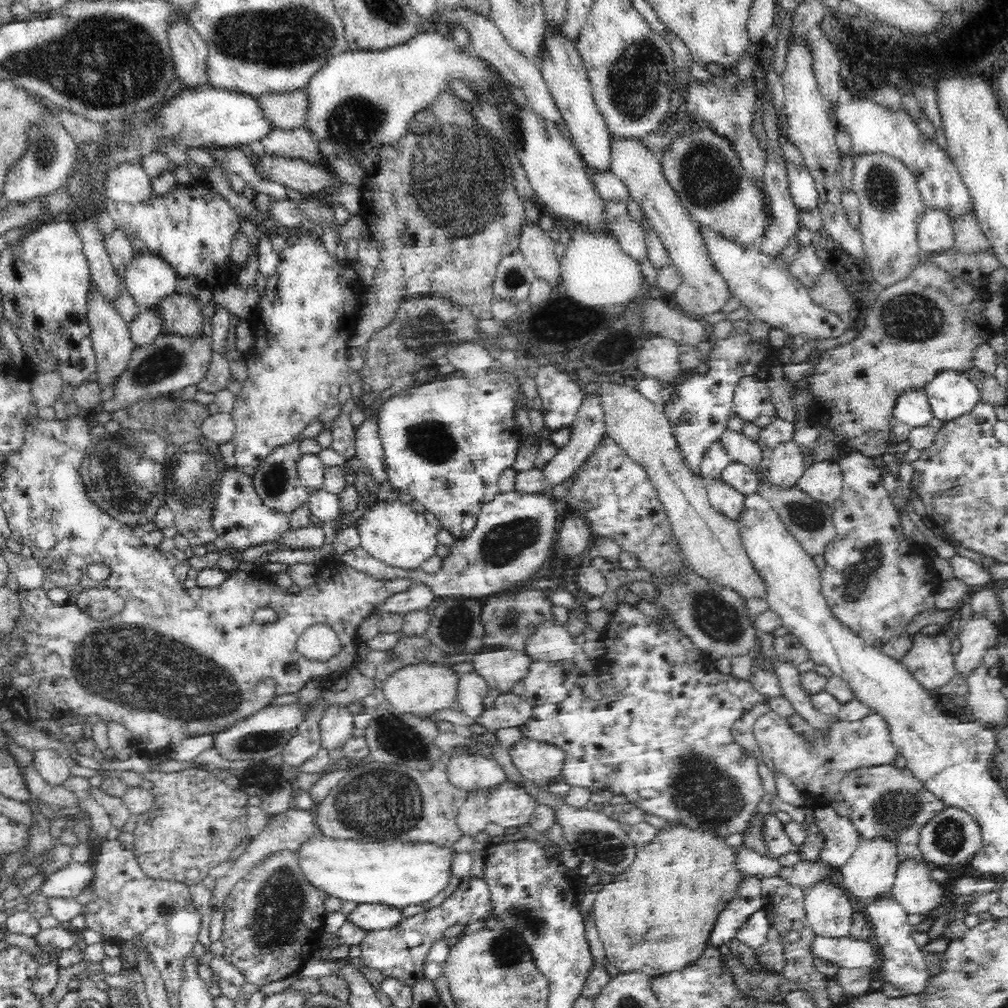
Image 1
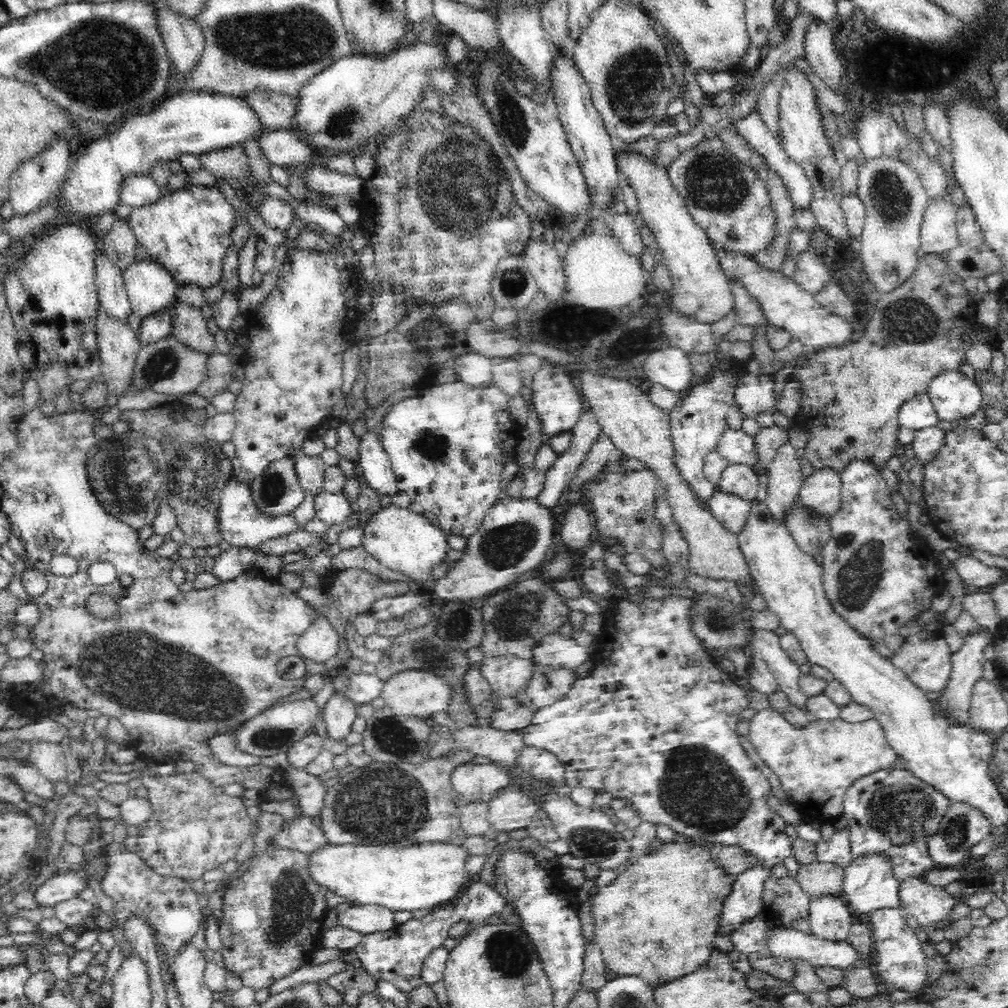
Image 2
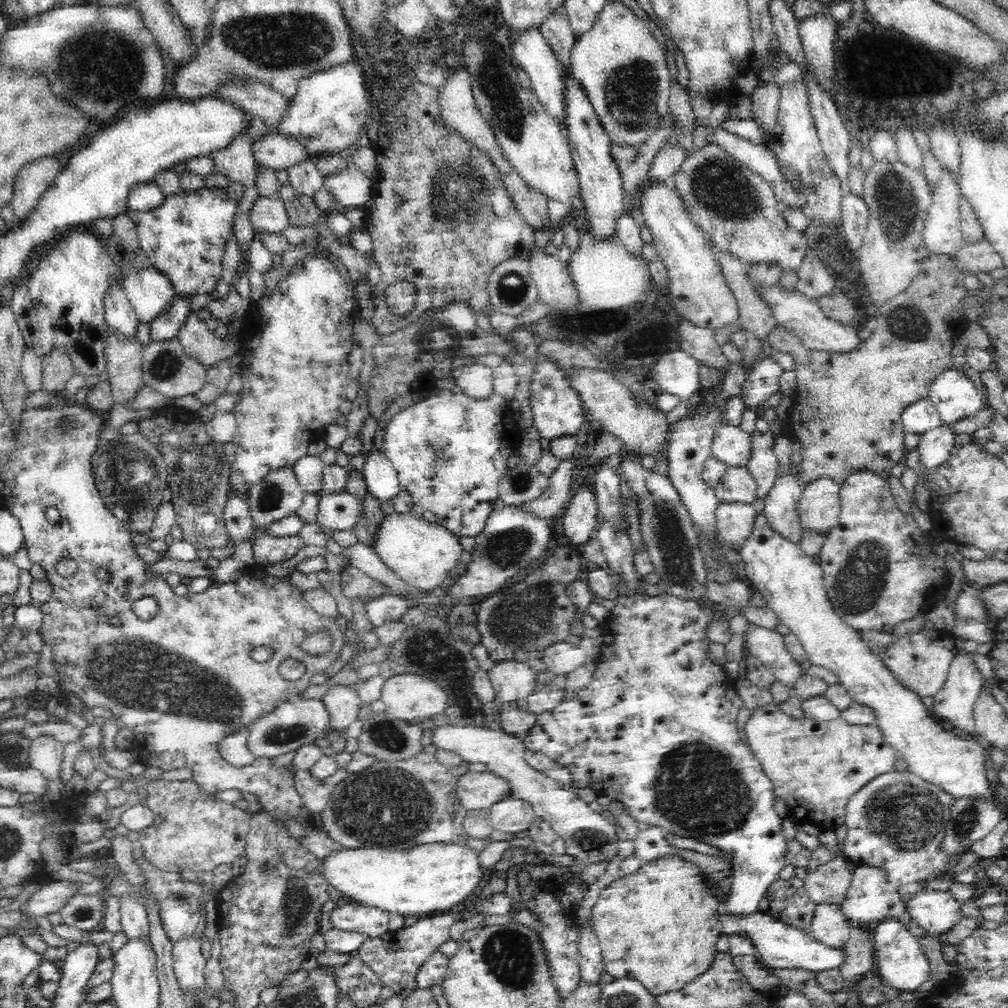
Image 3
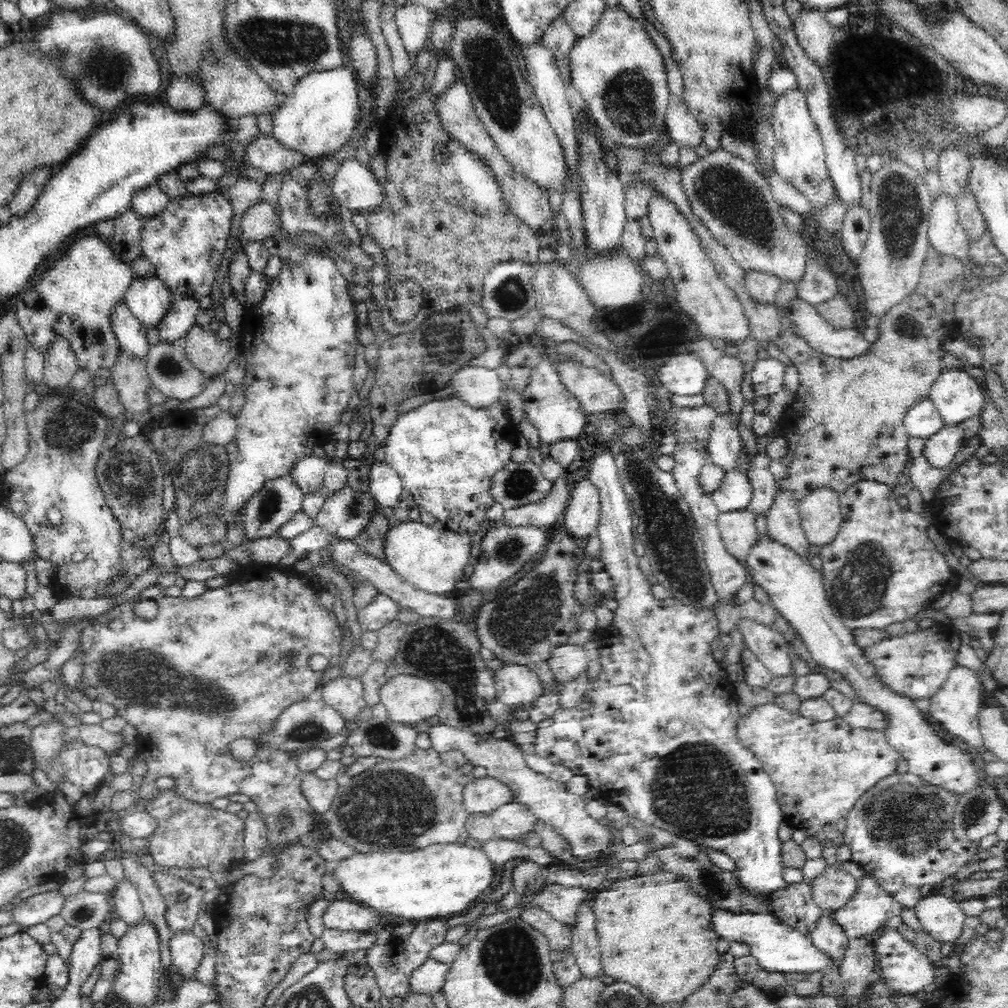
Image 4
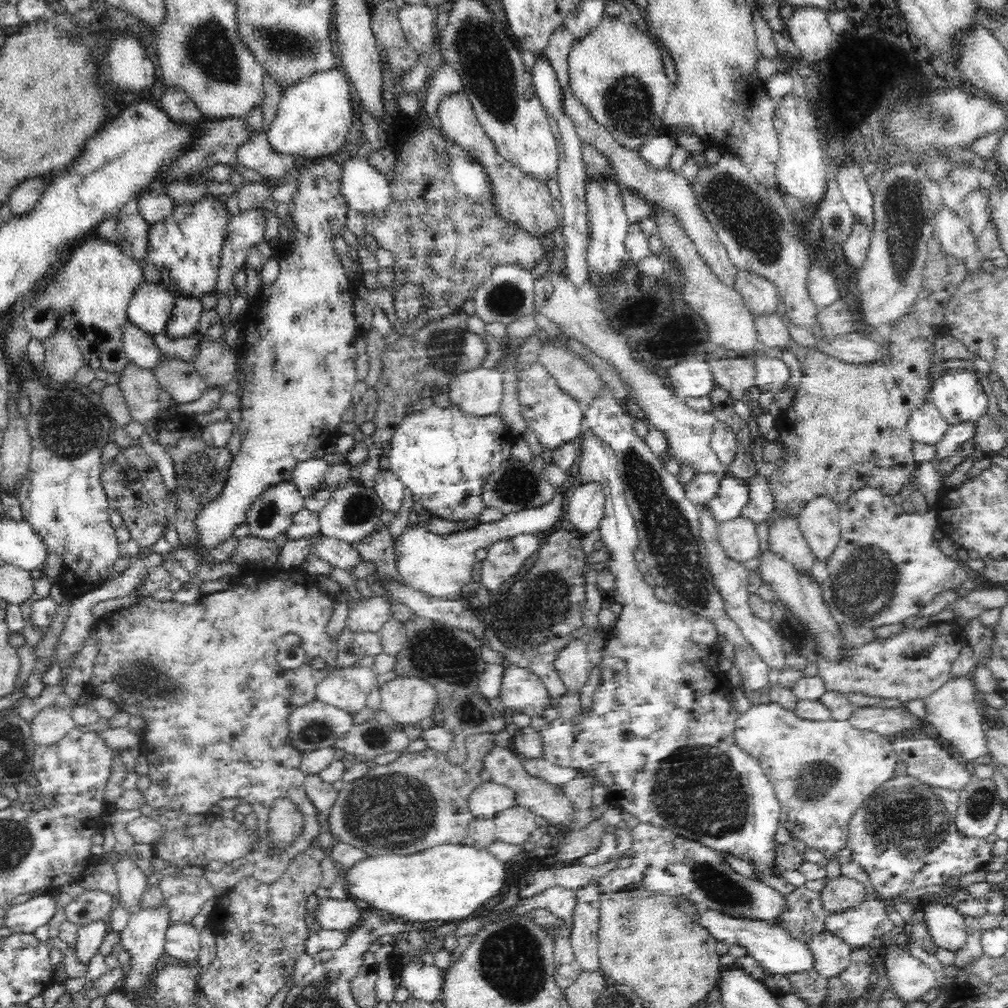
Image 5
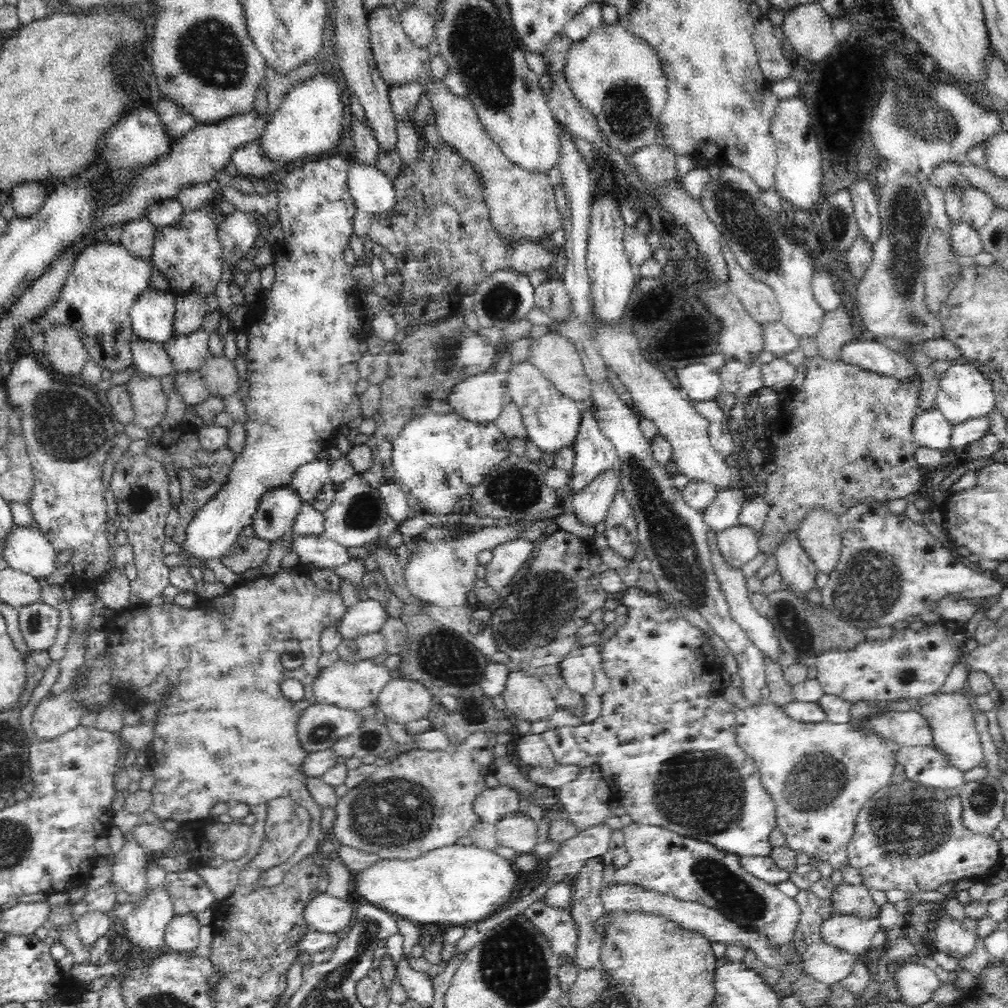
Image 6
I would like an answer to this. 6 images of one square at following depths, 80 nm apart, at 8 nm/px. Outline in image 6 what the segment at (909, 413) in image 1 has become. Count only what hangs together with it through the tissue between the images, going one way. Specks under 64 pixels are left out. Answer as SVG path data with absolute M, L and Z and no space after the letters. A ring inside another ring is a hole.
M932 407L914 418L913 440L918 446L945 453L953 460L958 452L950 448L952 428L953 424L936 407Z

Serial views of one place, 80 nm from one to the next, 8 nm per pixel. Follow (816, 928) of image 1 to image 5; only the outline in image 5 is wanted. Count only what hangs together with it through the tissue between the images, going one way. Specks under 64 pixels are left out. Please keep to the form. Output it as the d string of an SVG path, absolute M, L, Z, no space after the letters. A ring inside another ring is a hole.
M824 930L813 936L808 951L814 961L812 970L827 980L839 978L849 968L853 954L853 950L842 940Z

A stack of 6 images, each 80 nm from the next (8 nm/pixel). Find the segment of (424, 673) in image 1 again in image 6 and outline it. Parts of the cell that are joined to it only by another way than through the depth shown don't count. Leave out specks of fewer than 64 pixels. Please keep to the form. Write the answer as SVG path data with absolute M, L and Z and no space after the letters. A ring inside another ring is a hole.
M402 678L390 680L377 700L385 716L403 725L427 718L434 704L433 696L423 684Z

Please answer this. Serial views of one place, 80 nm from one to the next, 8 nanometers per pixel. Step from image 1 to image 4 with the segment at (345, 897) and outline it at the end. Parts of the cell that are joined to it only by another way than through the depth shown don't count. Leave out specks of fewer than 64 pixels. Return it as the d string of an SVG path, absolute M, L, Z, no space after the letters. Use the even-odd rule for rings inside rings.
M432 844L412 852L359 852L332 865L334 879L351 900L387 914L393 921L462 916L497 885L500 874L500 868L490 861L483 848L465 844Z

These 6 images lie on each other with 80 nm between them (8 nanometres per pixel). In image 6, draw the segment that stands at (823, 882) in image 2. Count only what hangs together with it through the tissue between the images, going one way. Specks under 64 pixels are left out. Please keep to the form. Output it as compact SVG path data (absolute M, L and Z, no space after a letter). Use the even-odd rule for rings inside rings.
M845 882L835 886L830 901L833 912L849 914L860 920L880 918L882 907L876 905L870 895L870 889L864 885L852 885Z

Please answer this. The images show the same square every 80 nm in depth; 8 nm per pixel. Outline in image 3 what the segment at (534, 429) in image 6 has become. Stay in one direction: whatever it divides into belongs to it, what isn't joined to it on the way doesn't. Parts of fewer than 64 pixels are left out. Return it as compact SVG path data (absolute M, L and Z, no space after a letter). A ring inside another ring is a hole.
M541 359L531 374L529 393L533 424L539 438L551 441L562 438L562 436L575 436L580 426L584 424L582 401L576 392L570 388L563 375L563 369L556 362Z

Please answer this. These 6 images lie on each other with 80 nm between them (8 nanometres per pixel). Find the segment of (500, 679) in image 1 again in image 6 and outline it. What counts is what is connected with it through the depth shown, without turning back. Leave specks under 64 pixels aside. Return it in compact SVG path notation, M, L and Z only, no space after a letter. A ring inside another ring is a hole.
M522 670L510 672L502 692L507 713L530 724L550 718L557 704L549 688L534 676Z

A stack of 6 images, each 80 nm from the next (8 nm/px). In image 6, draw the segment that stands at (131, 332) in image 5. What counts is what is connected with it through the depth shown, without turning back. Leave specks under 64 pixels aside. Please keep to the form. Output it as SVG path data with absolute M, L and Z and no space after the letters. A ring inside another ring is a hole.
M132 336L130 345L132 345L133 363L138 371L154 378L164 378L178 371L178 367L172 363L163 346L151 342L139 342L135 336Z

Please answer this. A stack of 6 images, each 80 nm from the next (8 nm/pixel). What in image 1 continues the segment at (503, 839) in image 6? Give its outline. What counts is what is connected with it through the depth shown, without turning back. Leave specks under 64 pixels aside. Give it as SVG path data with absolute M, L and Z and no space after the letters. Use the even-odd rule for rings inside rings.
M507 780L487 796L489 819L502 828L516 828L530 822L537 806L536 798L519 783Z

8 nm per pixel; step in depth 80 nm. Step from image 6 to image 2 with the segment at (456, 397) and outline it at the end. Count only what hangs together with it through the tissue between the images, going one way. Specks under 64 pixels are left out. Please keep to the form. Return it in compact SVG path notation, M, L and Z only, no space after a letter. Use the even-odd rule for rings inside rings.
M475 352L454 356L454 370L458 381L469 388L484 390L490 386L493 376L493 363L490 358Z

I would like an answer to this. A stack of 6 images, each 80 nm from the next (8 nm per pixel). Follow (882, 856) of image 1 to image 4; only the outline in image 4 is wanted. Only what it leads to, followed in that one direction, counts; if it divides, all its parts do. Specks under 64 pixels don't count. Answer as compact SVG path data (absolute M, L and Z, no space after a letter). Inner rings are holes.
M865 874L858 880L858 892L854 898L832 912L832 920L844 931L849 941L866 940L873 942L874 937L884 927L890 916L901 914L903 907L877 887L875 880Z

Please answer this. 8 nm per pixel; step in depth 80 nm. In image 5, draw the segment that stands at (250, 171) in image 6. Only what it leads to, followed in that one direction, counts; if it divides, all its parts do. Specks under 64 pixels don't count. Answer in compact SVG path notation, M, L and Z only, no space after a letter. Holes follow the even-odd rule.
M261 131L247 140L237 150L237 163L256 170L264 178L288 177L288 172L297 165L297 158L288 155L277 155L269 146L268 137Z

